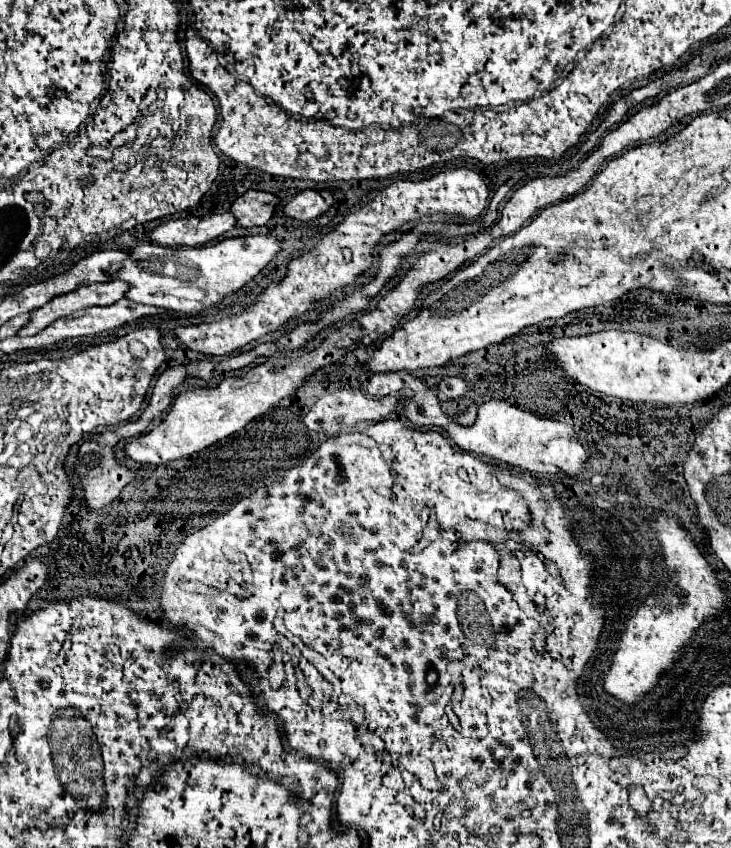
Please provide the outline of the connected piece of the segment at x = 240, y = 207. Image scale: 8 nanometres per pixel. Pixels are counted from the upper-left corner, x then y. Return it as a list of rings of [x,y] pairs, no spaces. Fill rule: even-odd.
[[[251,189],[233,201],[231,213],[237,219],[237,227],[265,225],[271,219],[277,205],[279,199],[275,195]]]

